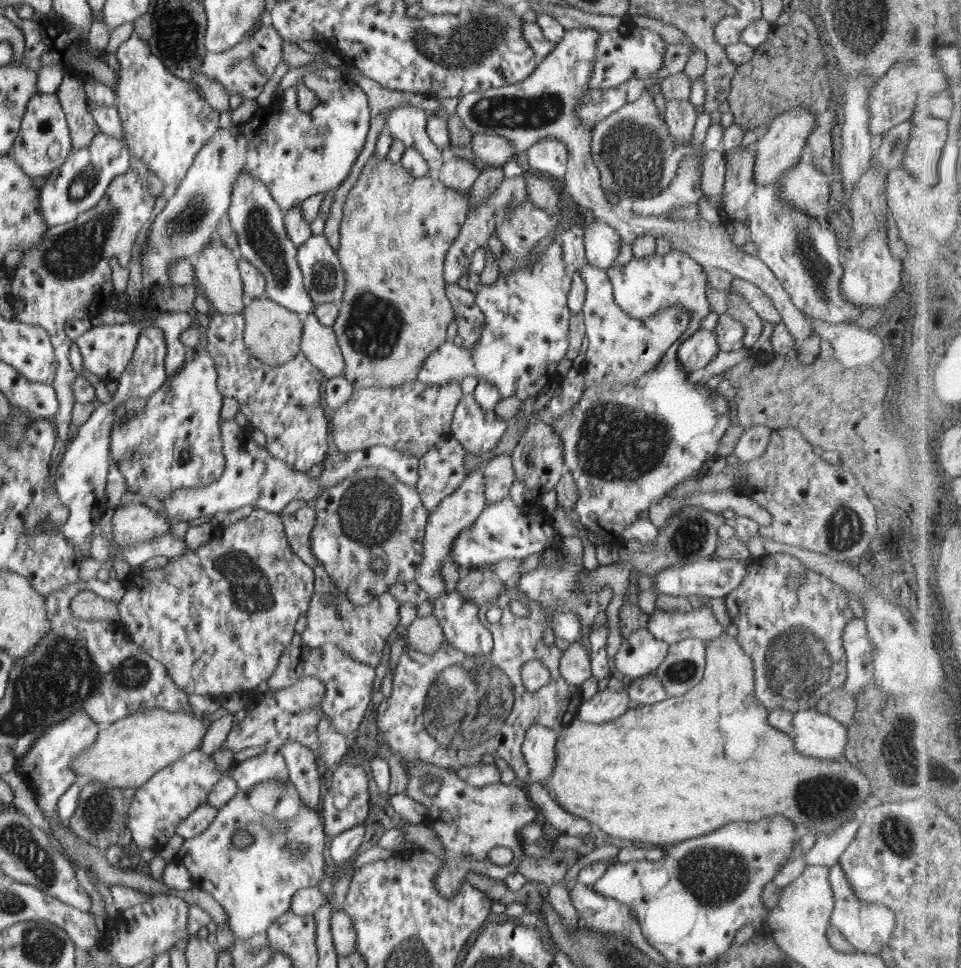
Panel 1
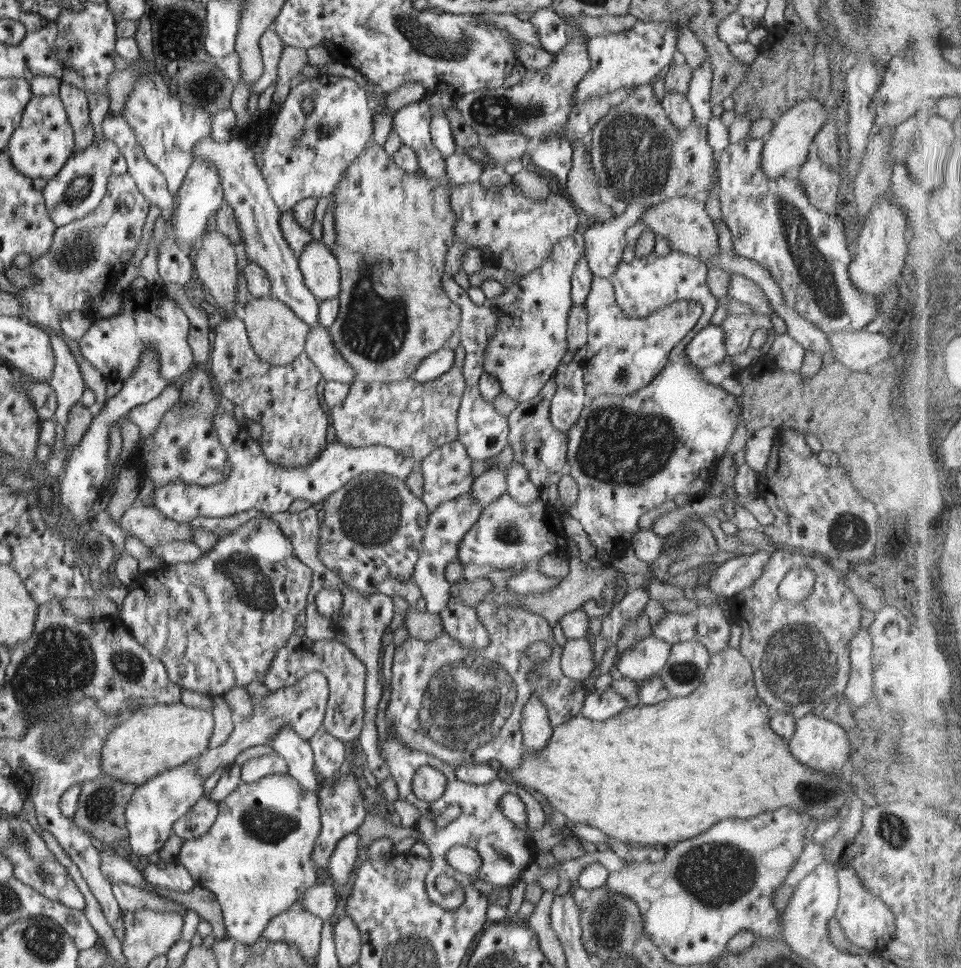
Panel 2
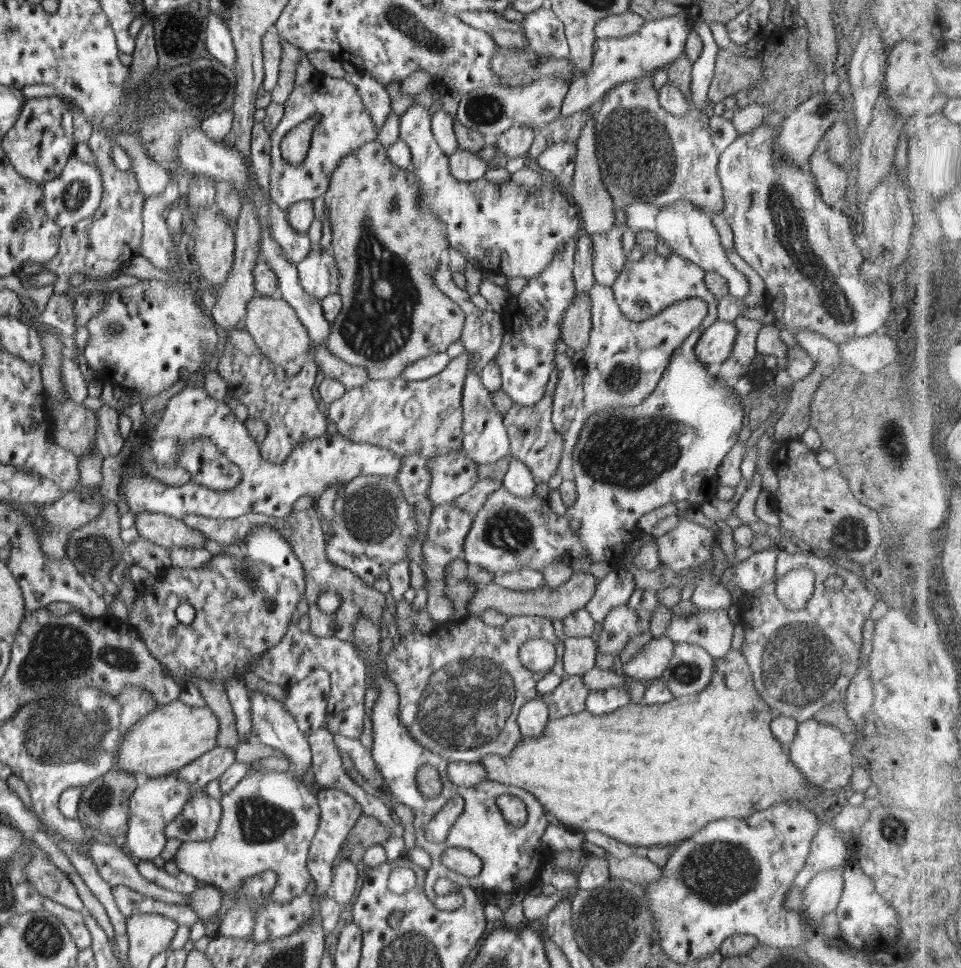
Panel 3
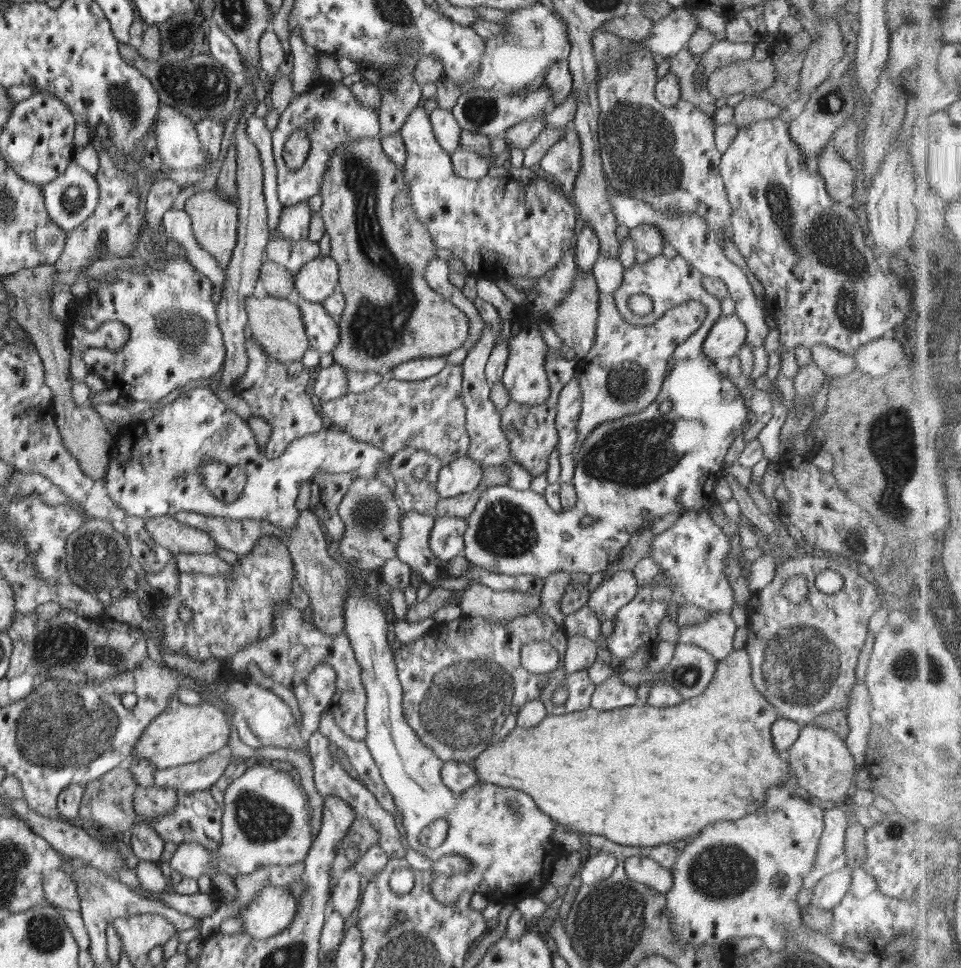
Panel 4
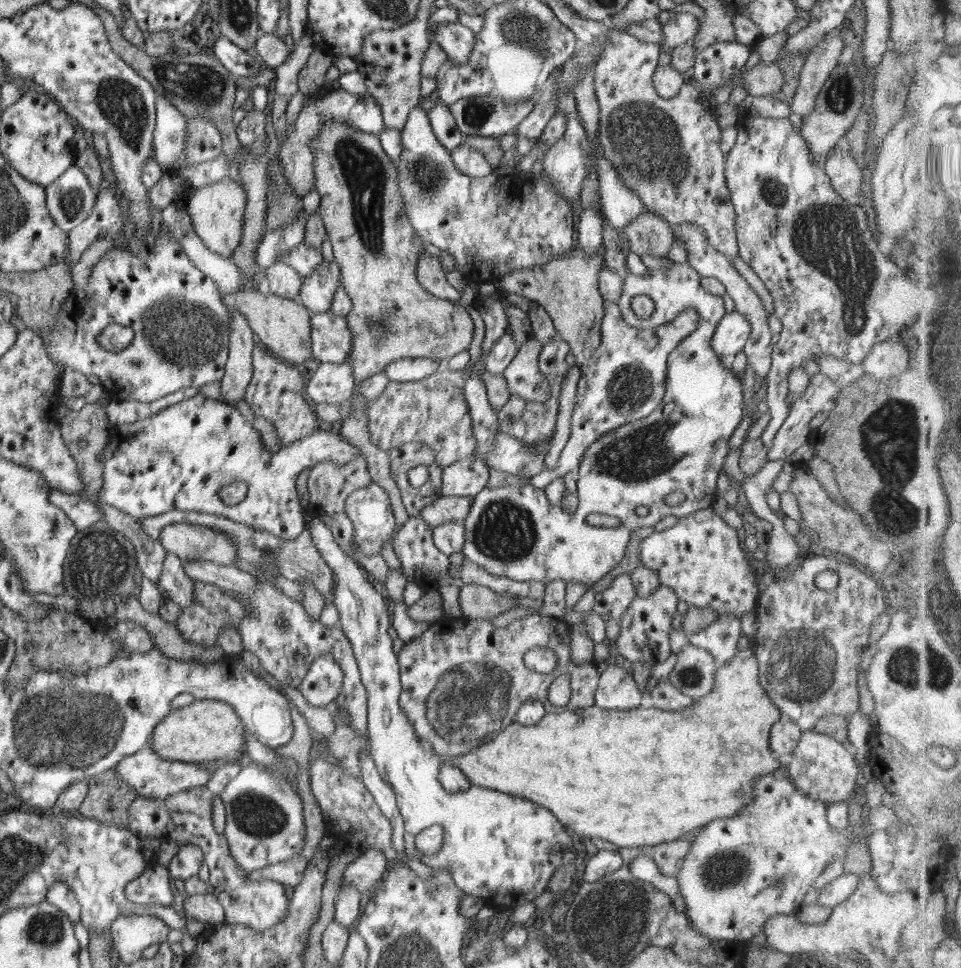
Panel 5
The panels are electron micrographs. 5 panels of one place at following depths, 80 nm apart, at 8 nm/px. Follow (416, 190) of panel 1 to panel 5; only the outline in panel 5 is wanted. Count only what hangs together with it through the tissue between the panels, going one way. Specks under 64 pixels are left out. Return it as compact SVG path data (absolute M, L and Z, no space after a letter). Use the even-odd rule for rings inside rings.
M324 122L319 128L319 133L309 140L309 147L313 148L315 154L314 161L314 175L316 176L316 189L320 193L321 201L318 212L321 214L322 220L325 224L325 231L327 238L333 244L333 253L335 261L338 263L340 270L342 270L343 283L342 286L346 289L347 295L352 299L352 310L346 316L348 322L348 329L351 330L351 337L353 338L353 347L347 362L353 368L353 375L355 382L366 380L376 373L382 373L387 364L390 362L403 358L430 358L432 360L444 360L444 358L454 358L456 354L468 351L470 343L474 336L474 324L471 320L472 310L467 309L467 306L460 304L458 301L451 301L438 298L427 292L425 287L418 282L415 275L415 266L418 257L422 253L426 253L422 248L422 240L412 228L407 214L403 207L403 198L400 192L400 183L398 183L398 170L394 166L391 158L384 152L379 137L370 133L362 132L348 124L342 122Z

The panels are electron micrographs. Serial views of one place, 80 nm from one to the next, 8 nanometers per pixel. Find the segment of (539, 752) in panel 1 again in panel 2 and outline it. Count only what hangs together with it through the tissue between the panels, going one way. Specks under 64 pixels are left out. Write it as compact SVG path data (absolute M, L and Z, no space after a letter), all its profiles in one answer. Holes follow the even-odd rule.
M530 697L521 714L521 732L526 751L536 754L548 742L553 731L548 715L548 709L540 698Z

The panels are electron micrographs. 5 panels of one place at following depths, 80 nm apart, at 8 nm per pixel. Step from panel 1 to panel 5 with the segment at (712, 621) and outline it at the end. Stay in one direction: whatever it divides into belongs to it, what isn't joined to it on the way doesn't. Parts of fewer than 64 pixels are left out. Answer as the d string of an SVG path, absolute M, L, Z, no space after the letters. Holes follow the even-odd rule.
M721 613L716 621L689 636L689 642L706 650L718 666L724 666L737 653L742 628L735 614Z

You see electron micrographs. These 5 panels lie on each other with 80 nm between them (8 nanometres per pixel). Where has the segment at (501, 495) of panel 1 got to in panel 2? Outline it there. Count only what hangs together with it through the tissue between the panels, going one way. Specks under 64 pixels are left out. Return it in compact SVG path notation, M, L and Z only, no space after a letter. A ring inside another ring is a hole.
M500 467L488 469L482 475L475 478L471 486L471 496L479 502L482 509L495 501L502 493L507 492L506 471Z

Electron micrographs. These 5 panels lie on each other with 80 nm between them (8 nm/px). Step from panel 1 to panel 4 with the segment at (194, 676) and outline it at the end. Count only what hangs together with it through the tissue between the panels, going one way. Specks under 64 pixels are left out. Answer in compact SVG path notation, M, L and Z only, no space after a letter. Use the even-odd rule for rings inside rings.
M260 537L250 555L238 557L238 561L230 566L234 573L226 578L180 572L176 595L165 600L162 607L152 607L152 612L163 624L163 636L157 643L160 652L176 652L196 662L218 658L224 663L222 669L226 669L238 650L265 639L272 632L273 606L278 601L290 603L287 597L295 583L288 547L278 537ZM179 606L188 606L192 611L189 622L178 618Z

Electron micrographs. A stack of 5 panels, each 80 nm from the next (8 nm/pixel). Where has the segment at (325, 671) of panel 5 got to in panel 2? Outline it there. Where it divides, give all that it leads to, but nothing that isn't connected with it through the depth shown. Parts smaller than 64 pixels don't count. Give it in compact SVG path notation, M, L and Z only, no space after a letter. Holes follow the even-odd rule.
M320 671L307 674L294 685L271 691L269 696L264 696L260 703L254 705L253 714L244 720L236 720L231 737L222 746L209 748L199 757L197 774L207 779L221 766L234 764L238 753L245 748L270 743L273 736L286 725L309 742L309 738L323 725L328 699L329 684L325 674Z

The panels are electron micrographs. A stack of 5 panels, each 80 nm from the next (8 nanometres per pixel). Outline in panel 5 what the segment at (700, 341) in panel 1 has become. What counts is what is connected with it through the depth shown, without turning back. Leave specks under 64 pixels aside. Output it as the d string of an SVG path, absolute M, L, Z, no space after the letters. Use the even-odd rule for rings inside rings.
M736 310L730 314L727 313L714 331L711 340L712 348L720 356L738 354L745 347L752 329L746 315Z

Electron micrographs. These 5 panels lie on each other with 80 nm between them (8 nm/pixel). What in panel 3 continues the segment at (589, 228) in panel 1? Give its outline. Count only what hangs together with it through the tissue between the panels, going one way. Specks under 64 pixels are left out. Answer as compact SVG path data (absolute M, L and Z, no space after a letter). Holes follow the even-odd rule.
M627 224L613 227L602 234L589 233L593 244L593 275L595 282L602 286L613 286L625 265L626 255L622 251L620 236Z

